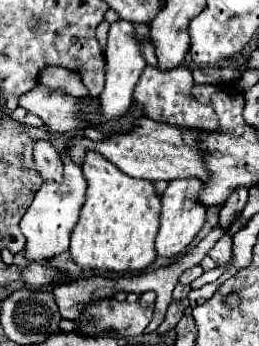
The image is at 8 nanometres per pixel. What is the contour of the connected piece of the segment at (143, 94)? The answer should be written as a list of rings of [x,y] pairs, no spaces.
[[[146,66],[140,82],[134,90],[134,106],[142,116],[148,116],[152,120],[164,120],[168,124],[176,124],[180,128],[200,128],[206,132],[222,132],[218,124],[218,116],[212,108],[212,104],[202,104],[192,96],[194,80],[188,68],[174,68],[174,70],[158,70],[152,66]]]

